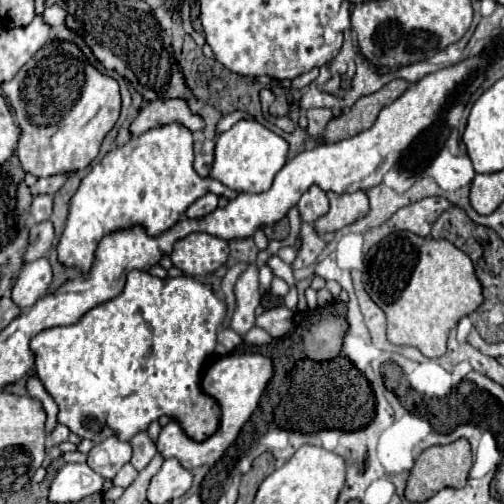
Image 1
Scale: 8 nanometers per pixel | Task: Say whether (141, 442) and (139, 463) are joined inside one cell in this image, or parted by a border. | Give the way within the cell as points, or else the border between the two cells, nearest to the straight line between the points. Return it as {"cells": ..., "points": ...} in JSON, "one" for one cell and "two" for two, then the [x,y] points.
{"cells":"one","points":[[138,453]]}

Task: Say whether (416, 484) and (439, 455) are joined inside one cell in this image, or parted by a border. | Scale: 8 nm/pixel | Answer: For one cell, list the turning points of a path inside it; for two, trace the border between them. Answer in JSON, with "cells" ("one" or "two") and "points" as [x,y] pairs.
{"cells":"one","points":[[425,468]]}

